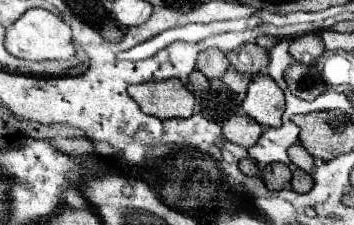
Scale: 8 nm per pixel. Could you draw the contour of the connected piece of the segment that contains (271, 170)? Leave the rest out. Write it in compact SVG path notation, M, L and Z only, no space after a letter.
M270 164L264 168L264 184L270 188L270 190L282 190L282 188L288 188L290 186L290 178L292 178L292 172L286 164Z

